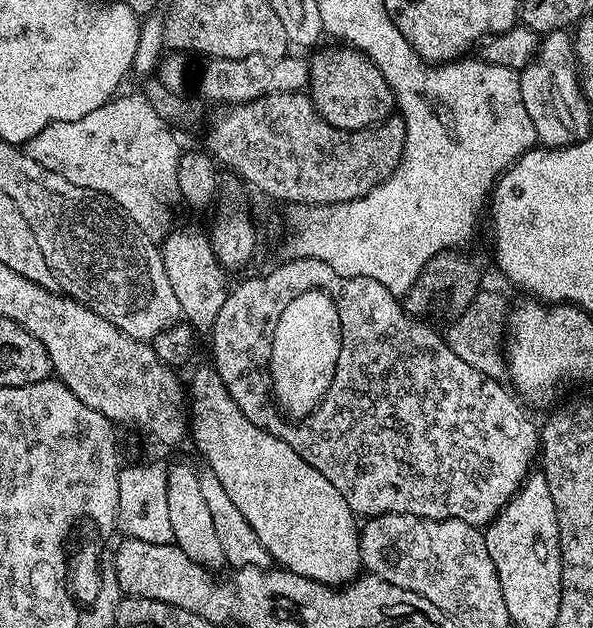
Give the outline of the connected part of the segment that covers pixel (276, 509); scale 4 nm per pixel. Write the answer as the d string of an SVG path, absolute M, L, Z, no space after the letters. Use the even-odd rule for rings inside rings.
M216 366L194 369L193 376L187 379L187 402L191 443L193 439L198 453L205 458L204 466L219 477L219 485L223 485L227 497L231 497L239 513L247 517L247 525L251 525L251 529L255 529L255 537L263 541L270 560L299 577L325 583L329 587L340 587L358 578L363 571L359 519L347 501L343 501L343 493L339 493L339 489L335 489L335 485L331 485L319 469L307 465L307 461L303 461L303 457L299 457L287 441L259 429L259 425L251 422L243 409L235 405L231 393L227 393Z

